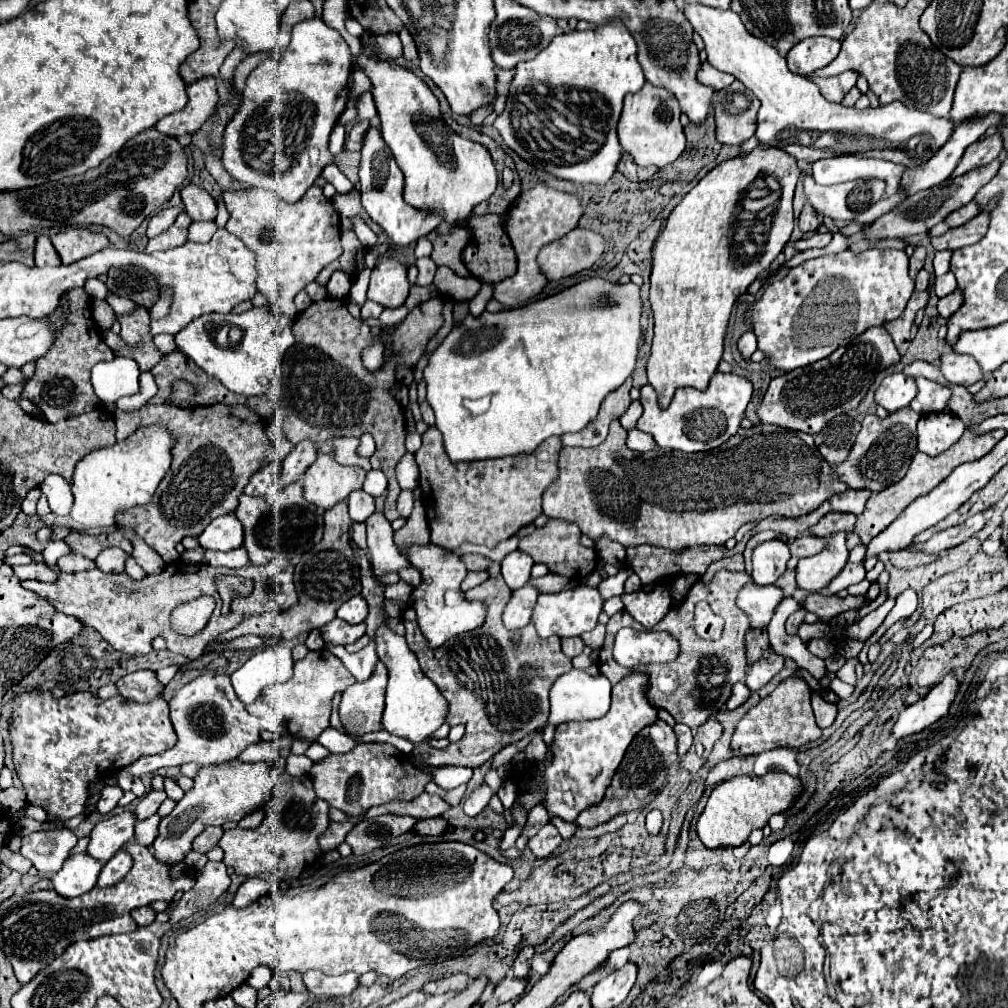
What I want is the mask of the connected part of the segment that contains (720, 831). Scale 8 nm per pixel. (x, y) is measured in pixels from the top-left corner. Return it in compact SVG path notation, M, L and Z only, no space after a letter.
M782 771L766 773L762 777L744 775L728 779L712 789L708 803L696 821L696 833L708 849L728 847L728 845L738 847L748 839L752 829L764 827L770 815L786 811L792 805L794 795L800 791L802 791L800 779Z

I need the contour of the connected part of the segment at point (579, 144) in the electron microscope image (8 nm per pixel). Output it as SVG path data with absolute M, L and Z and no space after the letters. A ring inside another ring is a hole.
M618 19L598 25L592 31L570 31L554 37L552 45L538 53L538 57L516 67L506 109L494 123L500 135L504 135L504 143L526 163L558 179L594 185L608 183L622 157L616 135L616 125L622 113L622 99L628 91L640 91L646 83L644 73L636 61L636 51L634 37ZM536 83L540 83L540 91L550 91L552 103L546 105L552 105L554 111L568 117L568 123L580 127L578 133L554 133L550 129L542 133L530 129L530 125L524 127L520 123L520 115L516 113L516 95Z

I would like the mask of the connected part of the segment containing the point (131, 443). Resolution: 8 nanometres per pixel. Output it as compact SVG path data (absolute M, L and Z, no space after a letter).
M148 425L140 427L130 437L116 441L110 447L92 449L74 467L72 477L74 505L70 517L84 529L100 533L108 527L114 527L118 513L132 509L136 505L150 503L154 489L170 469L174 445L176 437L166 427Z

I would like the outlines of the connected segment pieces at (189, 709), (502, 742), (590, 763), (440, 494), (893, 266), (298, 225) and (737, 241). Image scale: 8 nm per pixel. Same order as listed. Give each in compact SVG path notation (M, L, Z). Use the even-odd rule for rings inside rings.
M204 673L194 681L190 681L188 685L184 685L182 689L178 689L170 701L170 721L178 735L176 745L166 749L164 753L140 757L128 769L122 769L118 779L122 791L130 791L132 777L142 777L160 767L184 765L188 761L196 761L198 765L208 767L234 761L248 745L260 739L262 729L270 729L274 735L286 733L282 721L262 701L262 697L252 705L242 703L234 693L230 677L222 673Z
M502 577L486 579L482 585L464 593L466 601L480 601L486 607L484 625L474 631L452 637L446 645L432 649L420 631L414 607L402 611L402 623L406 627L408 647L416 653L420 667L426 677L430 677L440 693L448 701L446 723L466 725L466 735L444 749L430 747L422 742L414 747L414 757L426 765L464 765L480 767L500 749L510 743L524 739L528 733L546 725L550 713L548 693L562 673L572 669L570 657L560 651L560 639L540 639L534 623L510 631L502 623L502 607L510 599L510 589ZM488 681L488 697L486 697Z
M632 673L630 677L624 677L624 681L612 687L612 705L602 719L560 723L556 727L556 735L552 741L552 763L543 773L540 791L534 789L532 779L534 771L524 770L522 773L525 776L518 771L512 773L512 779L518 783L516 801L522 803L526 809L530 809L540 799L544 799L550 817L558 815L564 821L574 821L580 811L584 811L586 807L602 799L602 793L606 791L606 785L610 783L610 777L618 769L634 735L642 727L658 719L656 707L652 707L642 693L644 685L646 685L646 677L642 677L640 673Z
M428 427L422 435L422 447L416 453L416 463L420 467L420 489L422 505L426 509L432 543L454 551L462 543L476 543L494 547L496 543L512 537L520 527L530 525L538 515L542 515L542 493L558 479L558 453L562 449L560 437L550 437L534 453L518 453L500 459L484 459L472 463L450 463L444 445L442 433L436 427Z
M866 249L862 253L836 253L808 259L798 267L792 267L784 279L772 281L760 301L752 305L752 331L758 337L758 349L762 349L768 361L788 373L798 367L812 365L830 353L834 353L846 341L858 337L868 327L884 325L906 309L914 281L908 275L908 255L898 249Z
M312 185L308 193L296 201L286 203L282 201L274 191L258 189L258 187L246 187L246 189L228 189L224 191L224 203L230 213L230 219L226 223L226 229L234 235L238 235L248 249L252 249L258 257L256 269L258 269L258 291L268 297L268 303L274 307L276 313L294 315L294 297L316 279L316 275L336 261L342 253L340 247L340 215L332 207L332 201L322 195L322 189Z
M758 147L748 155L728 159L716 165L700 183L672 209L664 231L652 247L652 287L650 303L654 313L654 341L648 359L648 383L658 393L660 409L666 409L680 387L704 391L716 373L724 353L724 337L732 307L748 285L756 281L778 257L795 227L794 187L800 169L788 153L770 147ZM756 191L770 191L756 199Z

